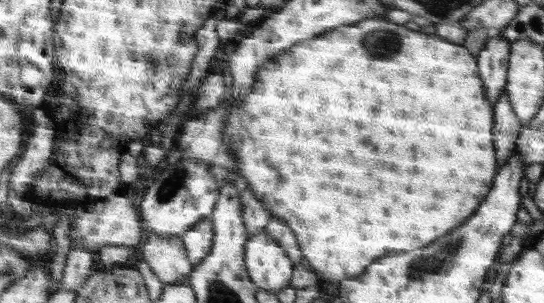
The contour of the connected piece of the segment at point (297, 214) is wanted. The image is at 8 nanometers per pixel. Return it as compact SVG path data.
M382 18L365 19L354 23L352 25L341 26L331 30L332 33L326 32L322 36L316 36L314 39L306 40L296 44L294 47L288 49L288 51L272 58L267 64L260 68L260 73L256 73L256 85L252 85L252 91L248 95L244 96L244 99L240 103L232 101L232 109L228 113L227 124L223 127L224 143L232 148L234 152L235 161L237 161L237 174L242 175L246 181L248 181L247 189L250 189L258 201L264 203L264 207L270 211L272 217L280 217L286 225L292 225L292 229L296 229L295 236L300 237L299 248L303 254L304 262L310 269L318 276L328 278L338 283L348 278L359 276L360 273L364 273L364 269L374 261L374 259L380 259L388 253L396 253L396 251L412 251L412 249L420 249L420 247L426 247L430 245L434 239L446 235L450 231L450 227L458 227L462 225L476 209L478 205L484 201L484 197L488 195L490 187L494 185L495 177L498 175L496 167L496 152L494 152L494 137L492 136L492 130L494 127L494 106L490 106L490 102L486 100L486 94L484 94L484 86L482 86L482 79L478 74L477 58L470 54L462 44L456 44L455 42L444 41L440 37L434 37L434 35L424 35L424 33L416 33L416 31L410 31L402 25L396 25L396 23L390 23L388 20Z

